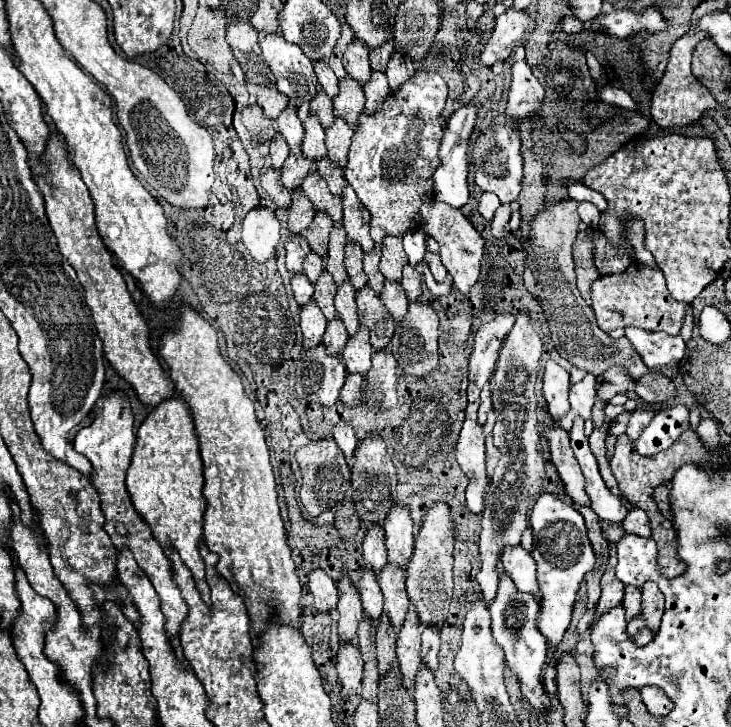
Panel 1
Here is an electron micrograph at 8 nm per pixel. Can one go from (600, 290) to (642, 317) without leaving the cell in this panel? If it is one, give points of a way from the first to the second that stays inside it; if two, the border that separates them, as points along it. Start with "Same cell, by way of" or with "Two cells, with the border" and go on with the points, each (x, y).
Same cell, by way of (622, 304)

